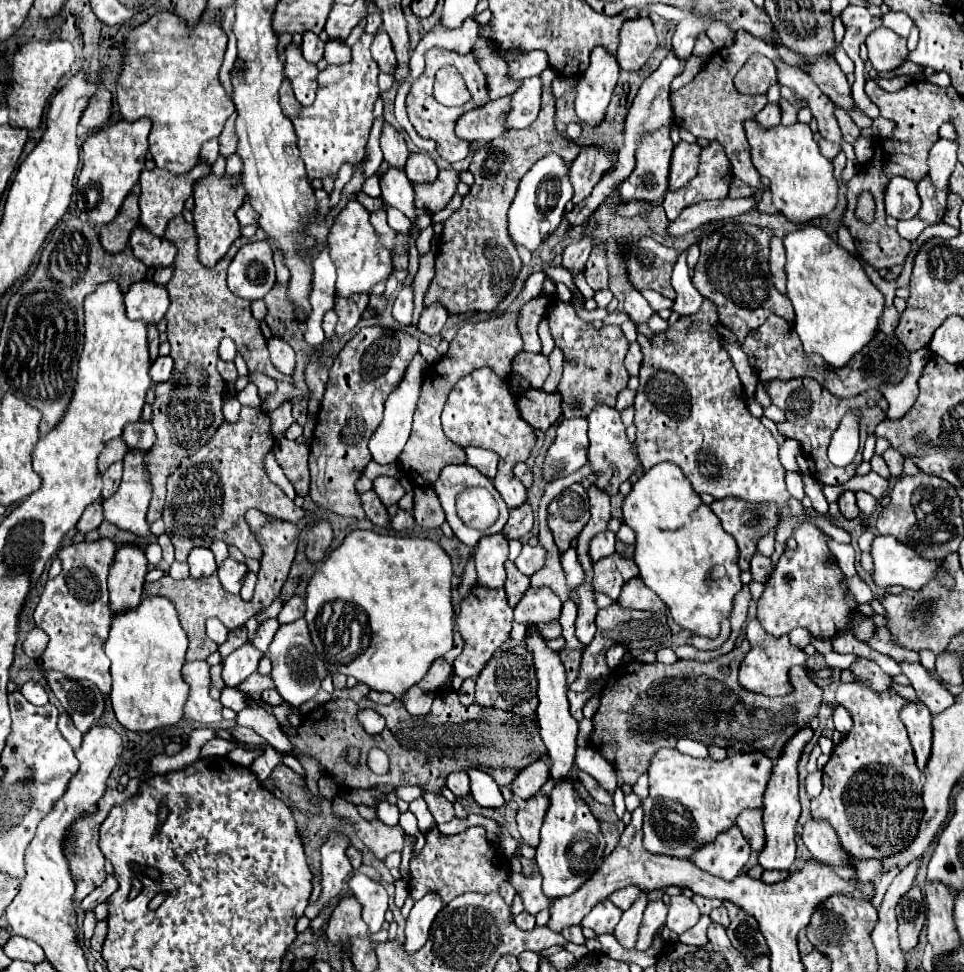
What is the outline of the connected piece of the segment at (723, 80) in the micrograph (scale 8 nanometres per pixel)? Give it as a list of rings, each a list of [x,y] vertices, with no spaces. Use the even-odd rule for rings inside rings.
[[[740,31],[740,39],[736,39],[728,49],[718,49],[710,57],[710,61],[702,67],[702,71],[686,87],[670,93],[670,103],[672,103],[672,113],[674,113],[674,125],[688,129],[698,139],[706,139],[706,141],[716,139],[726,149],[726,155],[732,161],[734,177],[738,177],[746,185],[750,185],[754,189],[752,199],[760,203],[764,185],[760,181],[760,173],[754,169],[754,165],[750,161],[750,145],[746,141],[742,121],[758,115],[766,107],[768,101],[766,101],[766,95],[760,95],[760,97],[742,95],[736,91],[736,87],[732,83],[734,75],[742,69],[742,65],[748,61],[748,57],[756,55],[756,53],[772,59],[776,63],[776,67],[786,67],[786,69],[792,67],[792,65],[784,63],[784,59],[778,55],[778,51],[772,45],[760,41],[758,37],[754,37],[748,31]]]

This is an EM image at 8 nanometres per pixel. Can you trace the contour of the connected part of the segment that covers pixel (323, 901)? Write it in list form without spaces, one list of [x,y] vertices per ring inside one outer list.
[[[330,835],[320,847],[320,869],[322,869],[322,895],[306,909],[306,917],[312,921],[320,911],[334,899],[338,899],[346,887],[346,879],[352,873],[352,865],[346,857],[350,841],[342,835]]]

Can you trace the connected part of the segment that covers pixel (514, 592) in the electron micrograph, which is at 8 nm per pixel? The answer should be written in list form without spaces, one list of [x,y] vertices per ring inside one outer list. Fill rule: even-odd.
[[[506,561],[506,575],[508,575],[508,577],[506,577],[506,585],[504,585],[504,589],[506,589],[508,605],[514,609],[514,607],[518,605],[520,597],[524,595],[524,591],[528,589],[530,579],[524,577],[524,575],[514,567],[512,561]]]

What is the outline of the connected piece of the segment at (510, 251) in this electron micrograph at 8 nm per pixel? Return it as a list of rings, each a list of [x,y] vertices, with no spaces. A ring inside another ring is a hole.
[[[548,67],[540,73],[544,81],[544,99],[538,119],[526,129],[512,129],[506,137],[486,143],[480,147],[472,159],[470,171],[474,175],[474,185],[464,197],[462,207],[444,223],[440,235],[440,249],[436,255],[436,277],[426,293],[424,305],[434,301],[444,303],[450,315],[460,315],[464,303],[480,303],[480,309],[496,307],[510,289],[514,279],[522,269],[516,247],[508,241],[506,233],[506,213],[518,189],[518,181],[532,169],[532,165],[544,155],[558,153],[566,165],[574,163],[580,153],[580,145],[558,133],[554,125],[554,97],[550,83],[558,77],[558,71]]]

